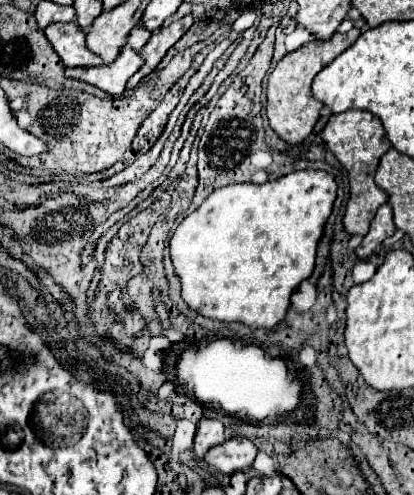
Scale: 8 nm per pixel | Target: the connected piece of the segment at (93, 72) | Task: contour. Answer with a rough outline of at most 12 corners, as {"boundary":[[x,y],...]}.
{"boundary":[[125,46],[113,64],[68,67],[65,76],[113,96],[141,68],[141,54]]}

